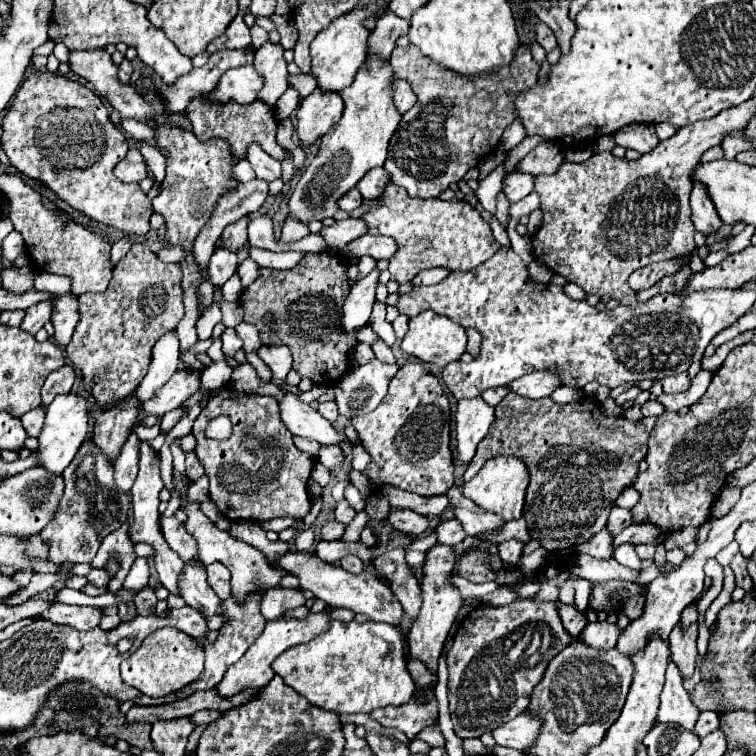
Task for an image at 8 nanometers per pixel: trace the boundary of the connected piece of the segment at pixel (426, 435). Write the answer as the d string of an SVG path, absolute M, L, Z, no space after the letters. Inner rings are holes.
M404 364L396 378L388 386L388 394L378 404L374 412L364 416L354 416L352 426L360 436L360 444L370 454L370 464L364 470L364 476L370 480L372 494L378 494L384 486L396 486L420 496L440 496L454 484L454 462L450 452L450 404L436 376L424 370L422 364Z

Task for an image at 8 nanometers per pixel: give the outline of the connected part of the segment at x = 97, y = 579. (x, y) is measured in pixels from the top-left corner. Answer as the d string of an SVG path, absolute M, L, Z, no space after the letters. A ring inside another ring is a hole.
M104 568L92 570L86 578L88 578L88 584L92 584L92 586L108 586L108 582L110 582L110 576Z

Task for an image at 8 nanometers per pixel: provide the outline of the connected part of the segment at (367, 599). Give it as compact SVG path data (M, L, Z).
M288 550L284 556L280 556L276 562L272 562L272 566L296 576L300 580L300 590L312 592L316 598L324 600L328 606L338 606L338 608L348 608L352 612L362 612L362 614L370 616L374 622L386 622L392 626L398 626L402 620L400 602L392 594L390 586L372 572L350 574L340 566L336 568L334 564L322 562L312 550L310 552Z

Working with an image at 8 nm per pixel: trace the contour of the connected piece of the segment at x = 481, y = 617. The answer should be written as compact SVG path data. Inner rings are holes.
M518 598L502 608L486 604L476 606L460 622L446 656L450 672L448 678L450 714L454 722L454 732L460 738L480 738L484 732L492 732L496 726L516 718L526 710L530 692L536 686L536 682L540 682L540 676L544 674L548 660L552 660L556 652L560 652L564 646L572 642L572 636L562 626L558 608L560 602L538 602L534 598Z

